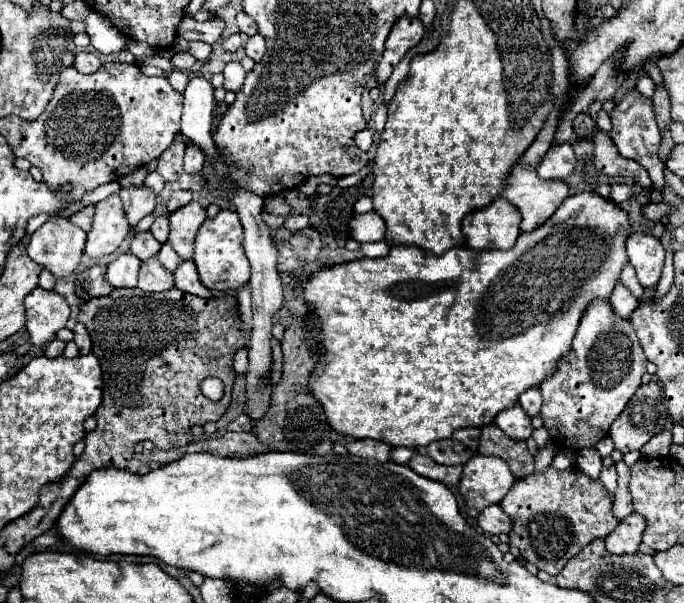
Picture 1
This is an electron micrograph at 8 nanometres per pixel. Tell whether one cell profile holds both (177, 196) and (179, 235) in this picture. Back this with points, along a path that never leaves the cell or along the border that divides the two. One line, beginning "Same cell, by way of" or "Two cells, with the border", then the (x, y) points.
Two cells, with the border (169, 213), (173, 213), (176, 209), (182, 208), (184, 205), (191, 203), (195, 198)

